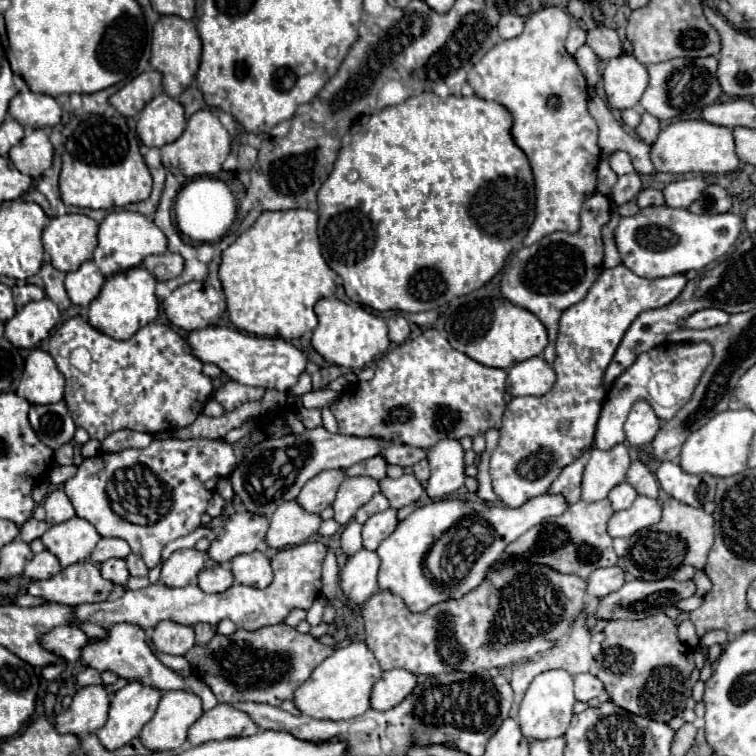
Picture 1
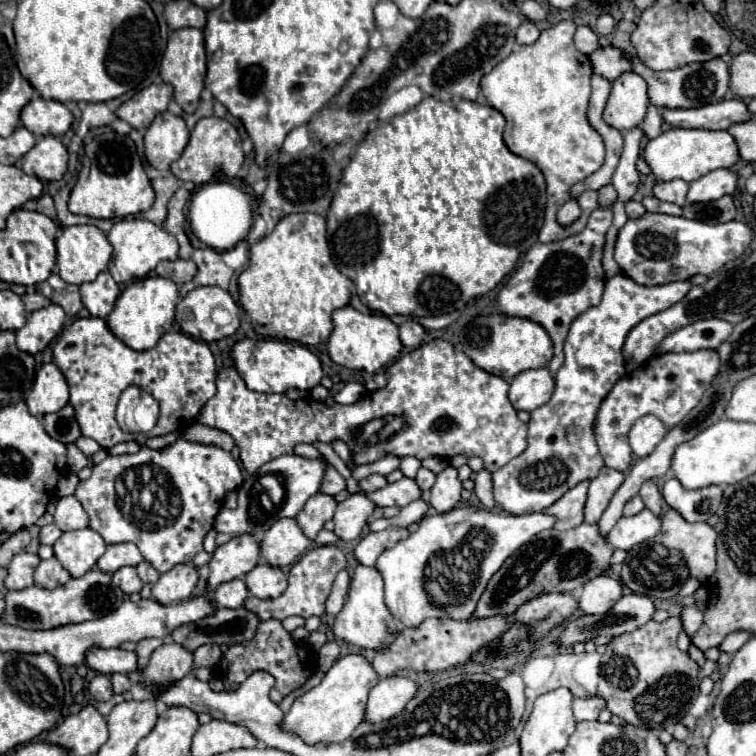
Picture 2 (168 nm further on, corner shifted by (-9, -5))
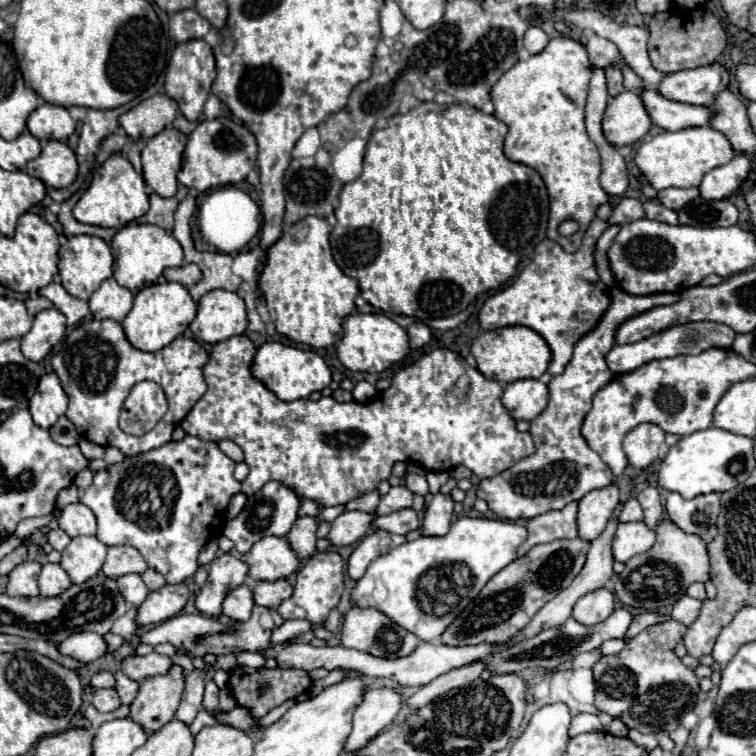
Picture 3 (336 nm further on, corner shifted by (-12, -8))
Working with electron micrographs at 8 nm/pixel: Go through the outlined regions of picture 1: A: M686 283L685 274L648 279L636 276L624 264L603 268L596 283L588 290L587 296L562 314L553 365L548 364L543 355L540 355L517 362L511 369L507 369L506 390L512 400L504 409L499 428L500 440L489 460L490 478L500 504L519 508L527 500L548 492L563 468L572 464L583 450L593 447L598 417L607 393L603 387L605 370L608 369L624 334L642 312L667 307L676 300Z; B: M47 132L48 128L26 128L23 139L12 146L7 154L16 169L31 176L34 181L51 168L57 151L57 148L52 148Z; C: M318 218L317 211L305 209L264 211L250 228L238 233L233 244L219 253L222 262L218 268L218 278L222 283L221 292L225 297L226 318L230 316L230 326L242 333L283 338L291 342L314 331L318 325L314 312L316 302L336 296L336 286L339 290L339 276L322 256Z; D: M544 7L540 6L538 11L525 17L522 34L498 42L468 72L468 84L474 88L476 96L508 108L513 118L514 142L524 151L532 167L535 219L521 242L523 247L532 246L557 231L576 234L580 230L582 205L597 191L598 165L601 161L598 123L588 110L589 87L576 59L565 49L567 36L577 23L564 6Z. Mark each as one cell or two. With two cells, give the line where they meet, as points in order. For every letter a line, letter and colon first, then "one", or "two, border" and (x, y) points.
A: two, border (553, 365), (556, 378), (547, 392), (541, 395), (512, 397)
B: one
C: one
D: one

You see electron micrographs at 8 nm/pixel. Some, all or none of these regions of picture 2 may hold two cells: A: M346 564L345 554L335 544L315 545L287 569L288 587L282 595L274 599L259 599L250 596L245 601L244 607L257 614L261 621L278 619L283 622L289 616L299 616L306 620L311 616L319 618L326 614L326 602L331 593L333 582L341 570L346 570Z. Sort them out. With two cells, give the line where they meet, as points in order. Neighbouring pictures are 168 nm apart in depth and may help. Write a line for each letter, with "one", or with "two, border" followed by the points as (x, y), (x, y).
A: one

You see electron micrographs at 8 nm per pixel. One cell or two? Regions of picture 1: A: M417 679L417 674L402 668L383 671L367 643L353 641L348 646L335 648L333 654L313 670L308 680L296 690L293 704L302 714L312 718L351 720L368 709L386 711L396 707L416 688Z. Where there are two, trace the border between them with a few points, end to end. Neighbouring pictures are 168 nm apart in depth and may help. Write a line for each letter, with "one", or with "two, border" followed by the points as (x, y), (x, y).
A: two, border (383, 671), (371, 690), (371, 708)

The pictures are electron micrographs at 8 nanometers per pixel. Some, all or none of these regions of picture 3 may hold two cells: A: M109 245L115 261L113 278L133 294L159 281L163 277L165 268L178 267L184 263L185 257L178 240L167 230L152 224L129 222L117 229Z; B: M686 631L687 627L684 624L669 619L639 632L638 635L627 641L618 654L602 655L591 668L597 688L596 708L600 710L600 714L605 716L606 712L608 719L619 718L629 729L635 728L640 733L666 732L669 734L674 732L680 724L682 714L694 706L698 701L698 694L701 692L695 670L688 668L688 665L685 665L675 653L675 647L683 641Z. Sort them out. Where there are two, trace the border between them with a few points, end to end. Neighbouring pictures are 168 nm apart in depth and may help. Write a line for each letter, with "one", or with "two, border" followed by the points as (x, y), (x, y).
A: one
B: one

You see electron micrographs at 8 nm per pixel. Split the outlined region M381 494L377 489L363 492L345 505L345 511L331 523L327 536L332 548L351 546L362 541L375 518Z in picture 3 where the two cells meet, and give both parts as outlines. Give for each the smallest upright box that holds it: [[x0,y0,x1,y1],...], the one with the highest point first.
[[345,489,381,513],[327,510,375,548]]

